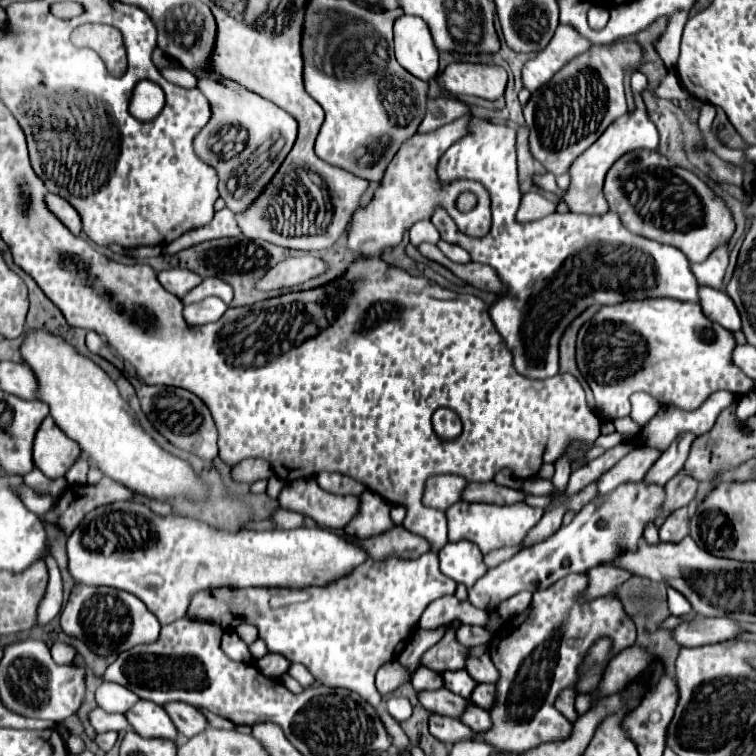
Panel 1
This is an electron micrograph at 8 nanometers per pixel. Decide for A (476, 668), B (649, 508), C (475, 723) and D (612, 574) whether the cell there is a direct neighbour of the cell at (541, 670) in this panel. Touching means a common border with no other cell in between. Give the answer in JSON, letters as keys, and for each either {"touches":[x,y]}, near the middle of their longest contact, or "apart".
{"A":{"touches":[493,664]},"B":{"touches":[558,580]},"C":{"touches":[489,727]},"D":{"touches":[585,590]}}

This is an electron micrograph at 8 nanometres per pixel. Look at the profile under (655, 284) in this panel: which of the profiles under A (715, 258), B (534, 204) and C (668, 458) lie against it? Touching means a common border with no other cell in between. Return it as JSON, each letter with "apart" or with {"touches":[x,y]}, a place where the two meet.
{"A":{"touches":[693,275]},"B":{"touches":[524,222]},"C":"apart"}

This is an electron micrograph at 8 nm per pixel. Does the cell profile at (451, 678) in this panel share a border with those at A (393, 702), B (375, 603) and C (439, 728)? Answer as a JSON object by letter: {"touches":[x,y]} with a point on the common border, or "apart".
{"A":"apart","B":"apart","C":"apart"}

